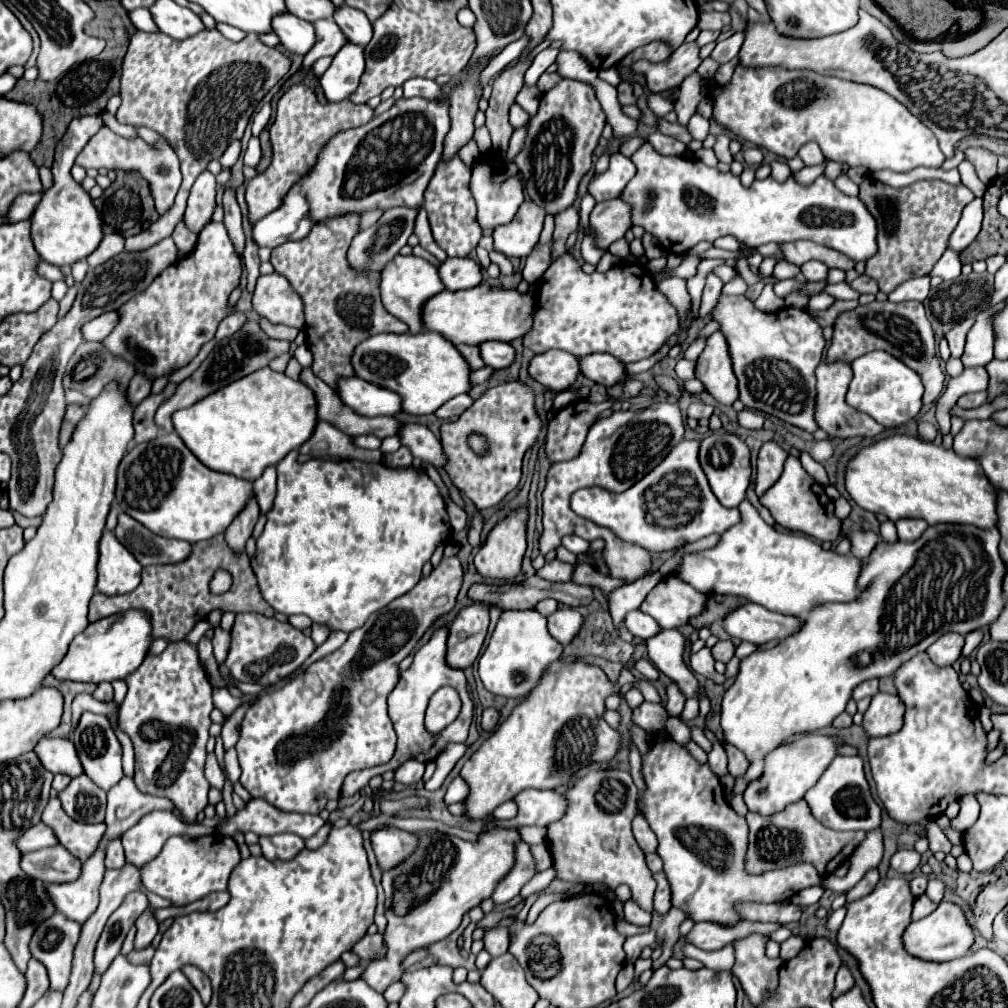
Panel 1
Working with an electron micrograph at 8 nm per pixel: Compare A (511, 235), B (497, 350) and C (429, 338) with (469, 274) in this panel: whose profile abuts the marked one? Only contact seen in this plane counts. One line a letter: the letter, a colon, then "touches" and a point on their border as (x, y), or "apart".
A: apart
B: apart
C: apart

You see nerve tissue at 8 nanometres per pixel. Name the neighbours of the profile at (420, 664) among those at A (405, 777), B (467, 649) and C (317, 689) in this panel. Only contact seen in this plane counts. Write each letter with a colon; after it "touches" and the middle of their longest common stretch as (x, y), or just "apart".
A: touches (402, 763)
B: touches (446, 653)
C: touches (395, 736)

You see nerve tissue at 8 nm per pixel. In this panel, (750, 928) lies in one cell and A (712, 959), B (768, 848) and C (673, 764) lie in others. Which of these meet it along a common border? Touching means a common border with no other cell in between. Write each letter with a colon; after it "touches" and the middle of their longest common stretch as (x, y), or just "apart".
A: touches (707, 949)
B: apart
C: touches (719, 921)

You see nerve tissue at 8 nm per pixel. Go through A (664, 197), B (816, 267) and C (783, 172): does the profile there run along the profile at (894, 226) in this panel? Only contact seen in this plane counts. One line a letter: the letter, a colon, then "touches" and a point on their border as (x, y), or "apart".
A: touches (876, 225)
B: apart
C: apart

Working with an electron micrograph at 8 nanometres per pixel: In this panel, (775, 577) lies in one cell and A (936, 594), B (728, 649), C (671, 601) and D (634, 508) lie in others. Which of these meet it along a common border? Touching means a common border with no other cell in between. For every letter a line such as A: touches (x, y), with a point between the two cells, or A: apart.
A: touches (840, 601)
B: apart
C: touches (689, 584)
D: touches (735, 523)

